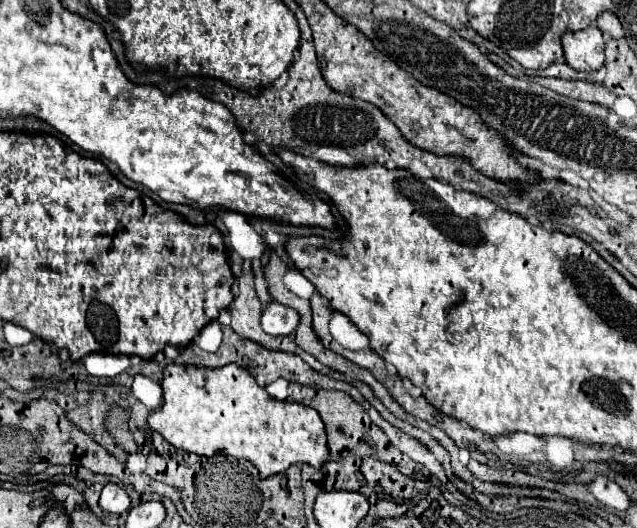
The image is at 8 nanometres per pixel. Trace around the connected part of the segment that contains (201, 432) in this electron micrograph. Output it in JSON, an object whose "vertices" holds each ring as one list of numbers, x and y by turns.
{"vertices":[[170,364,162,374,162,390,162,406,148,416,148,426,180,450,202,456,226,452,236,458,246,458,258,466,262,478,280,474,292,464,306,462,320,466,328,460,320,414,304,404,270,398,242,366,204,368]]}

